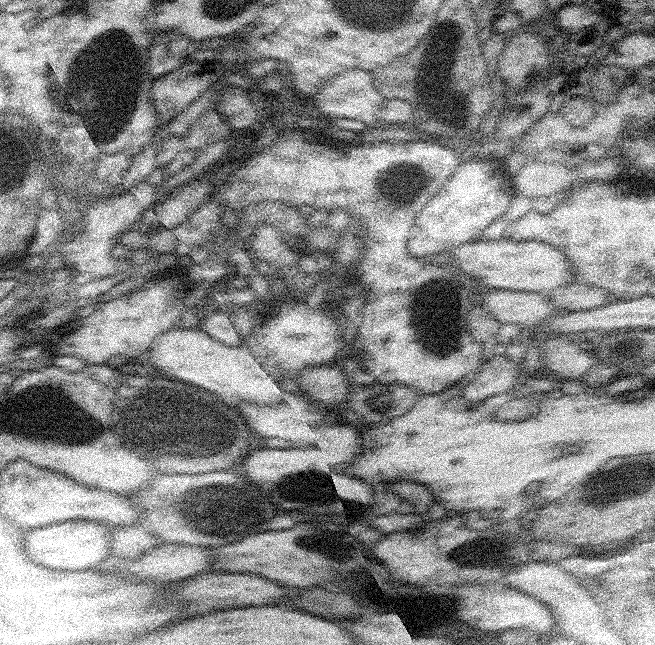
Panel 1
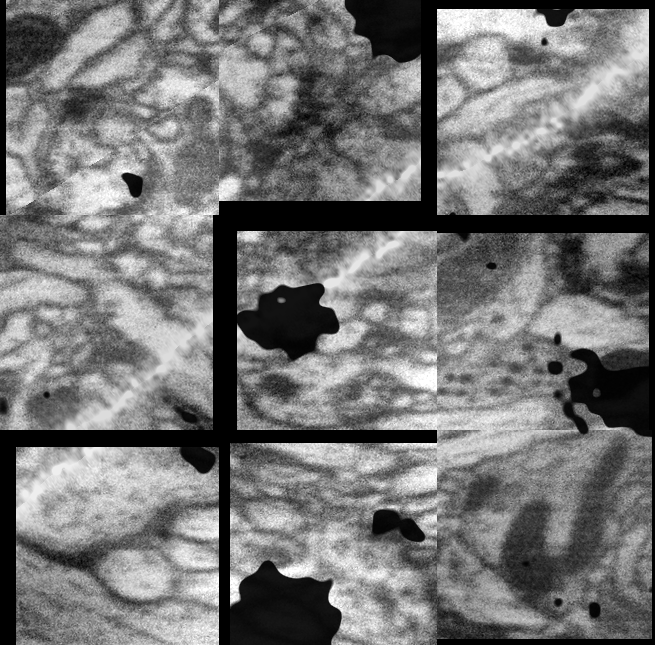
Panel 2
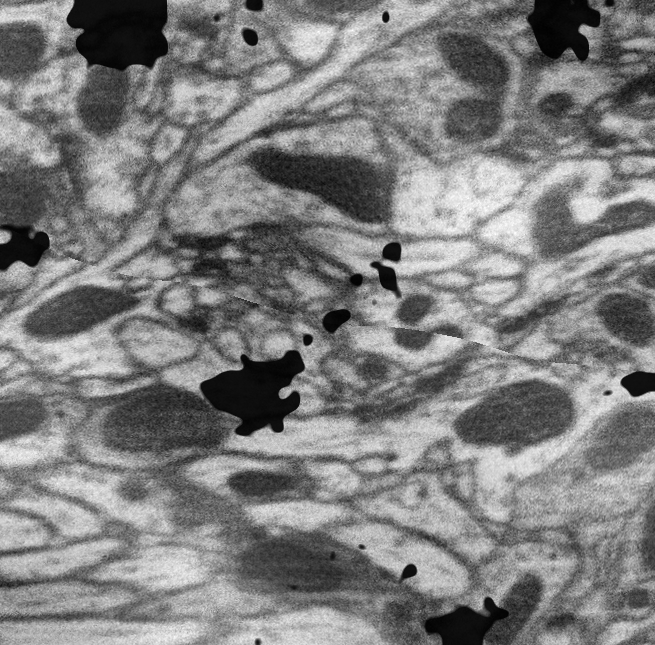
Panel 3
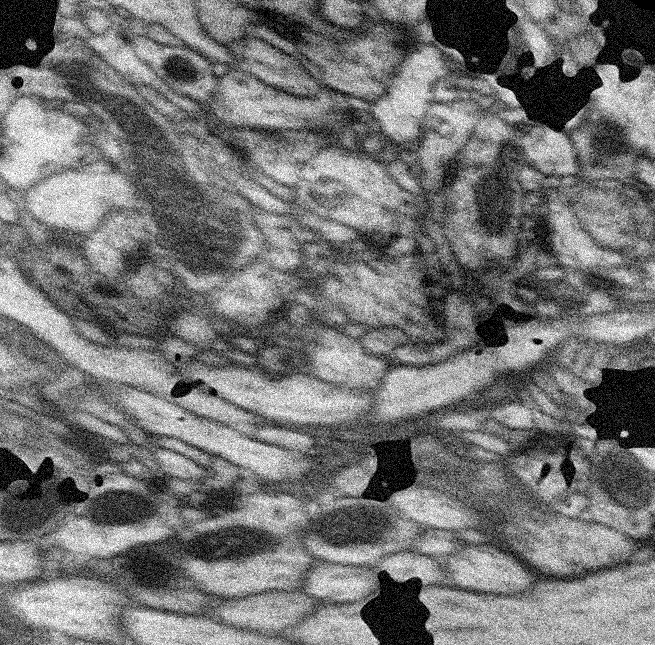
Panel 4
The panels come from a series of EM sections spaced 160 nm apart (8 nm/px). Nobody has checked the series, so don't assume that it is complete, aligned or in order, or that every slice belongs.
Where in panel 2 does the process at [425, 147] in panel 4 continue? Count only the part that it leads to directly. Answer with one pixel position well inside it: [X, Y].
[242, 78]

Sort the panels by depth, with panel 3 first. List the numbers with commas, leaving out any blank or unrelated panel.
3, 1, 4, 2

